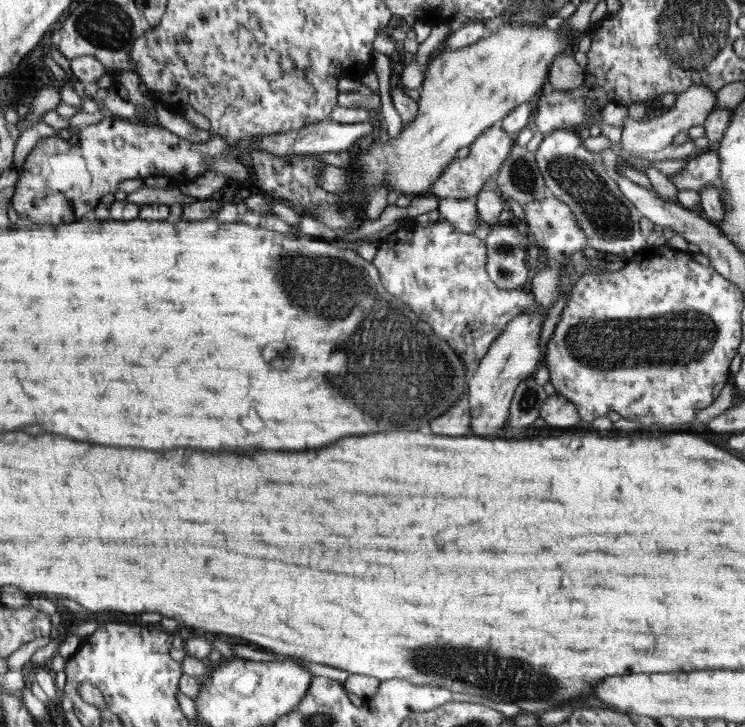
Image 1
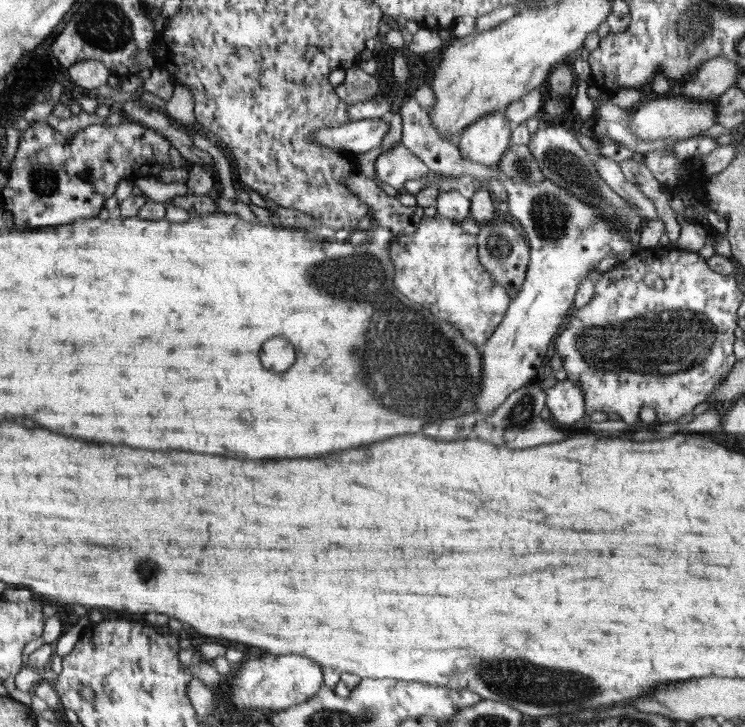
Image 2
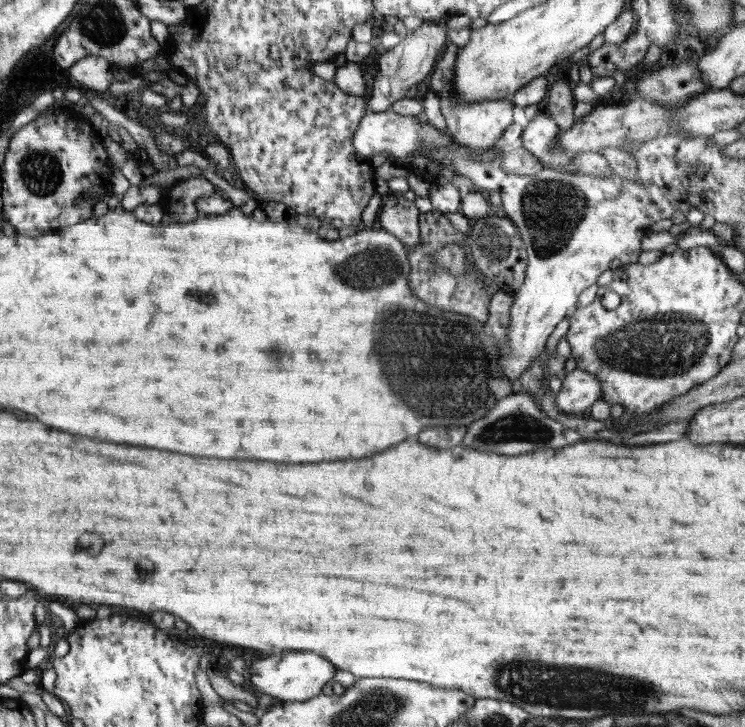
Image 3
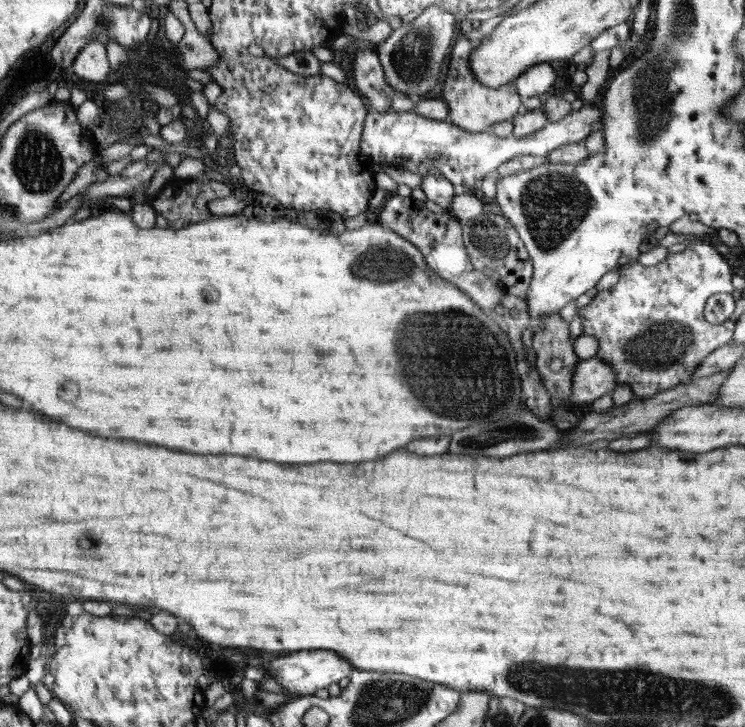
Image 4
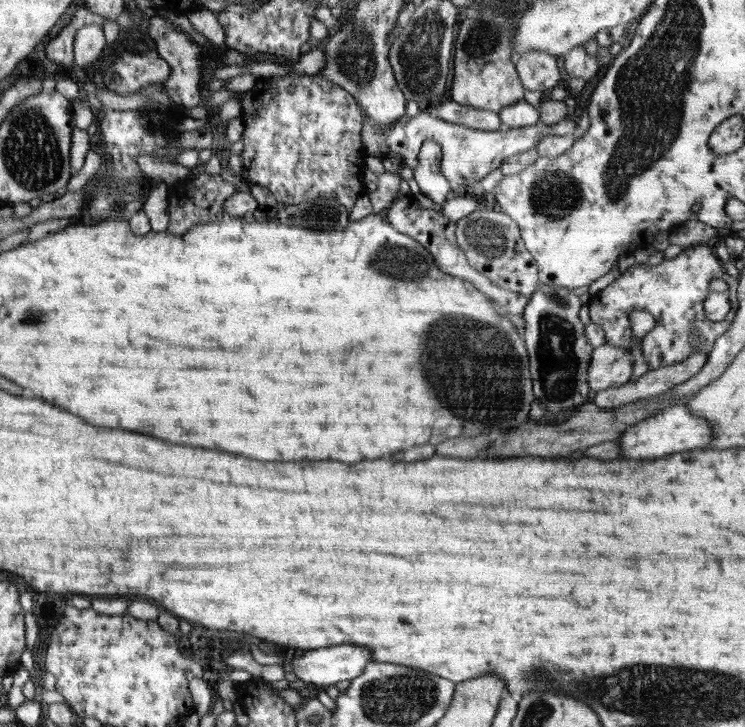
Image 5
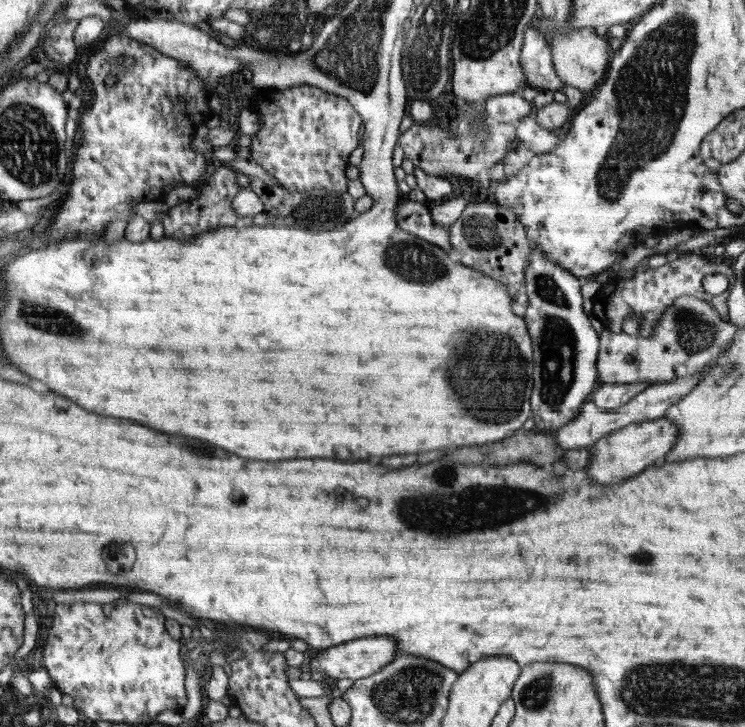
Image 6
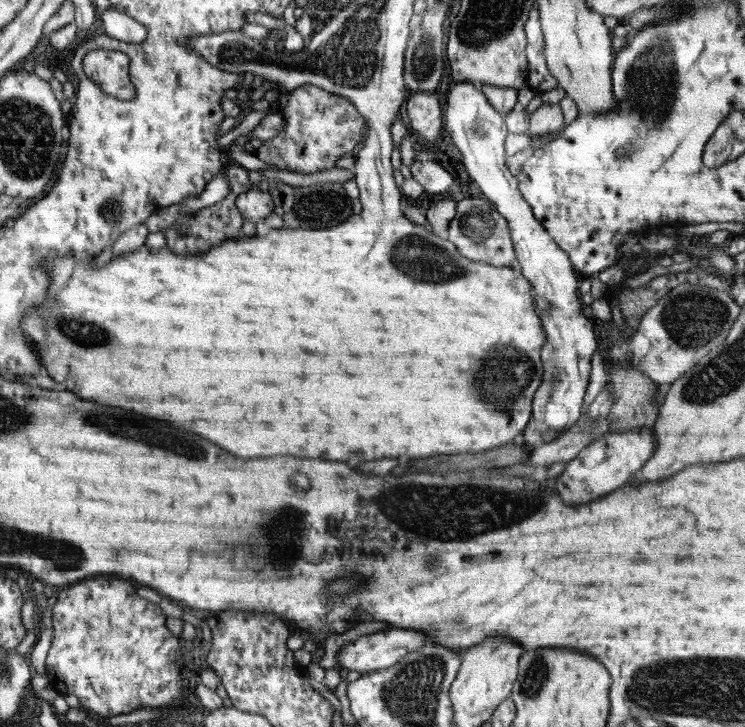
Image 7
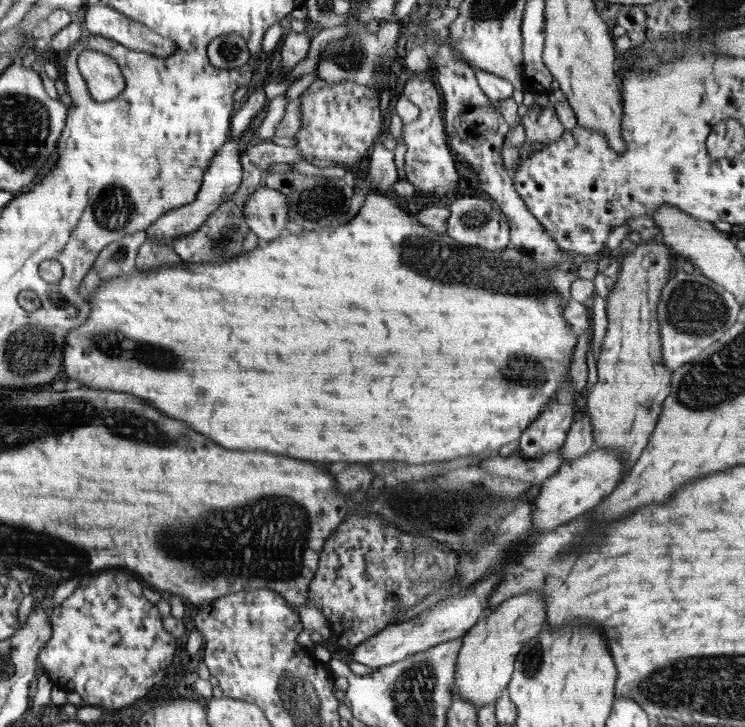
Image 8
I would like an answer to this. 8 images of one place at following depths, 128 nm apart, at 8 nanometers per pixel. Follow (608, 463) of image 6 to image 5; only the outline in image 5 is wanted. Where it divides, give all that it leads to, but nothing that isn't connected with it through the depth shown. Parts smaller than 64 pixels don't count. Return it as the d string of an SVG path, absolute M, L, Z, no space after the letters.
M686 404L668 406L656 415L646 417L629 426L617 441L620 459L654 460L692 449L704 450L711 445L713 424L696 416Z

